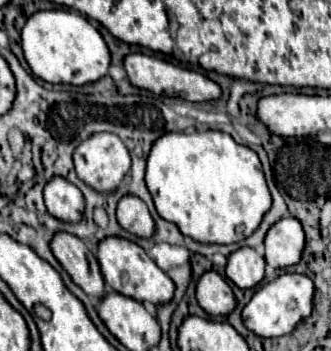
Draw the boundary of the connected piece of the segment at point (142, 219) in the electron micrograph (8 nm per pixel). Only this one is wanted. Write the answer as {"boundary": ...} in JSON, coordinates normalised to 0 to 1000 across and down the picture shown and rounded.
{"boundary":[[[375,556],[350,590],[356,635],[411,675],[459,675],[465,624],[453,618],[447,590],[411,556]]]}

